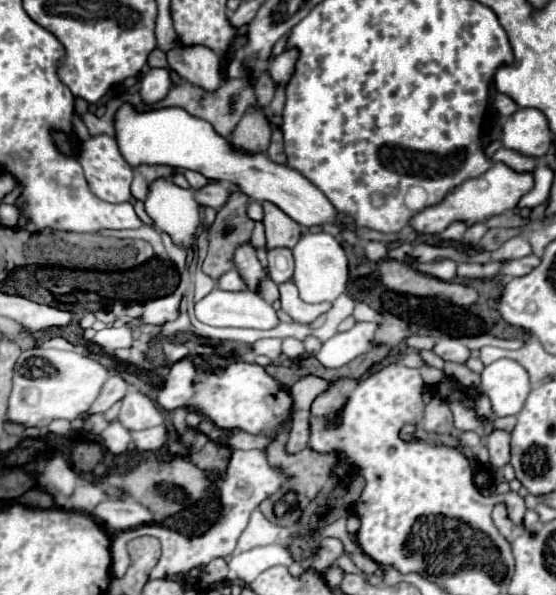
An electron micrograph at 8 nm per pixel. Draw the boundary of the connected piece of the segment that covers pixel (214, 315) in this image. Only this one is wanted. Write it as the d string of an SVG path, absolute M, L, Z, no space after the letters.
M215 289L211 291L205 299L197 301L195 305L195 315L199 321L207 323L207 325L215 325L215 327L253 327L253 329L271 329L279 323L275 309L259 295L253 291L239 291L239 293L231 293L231 291L221 291Z

